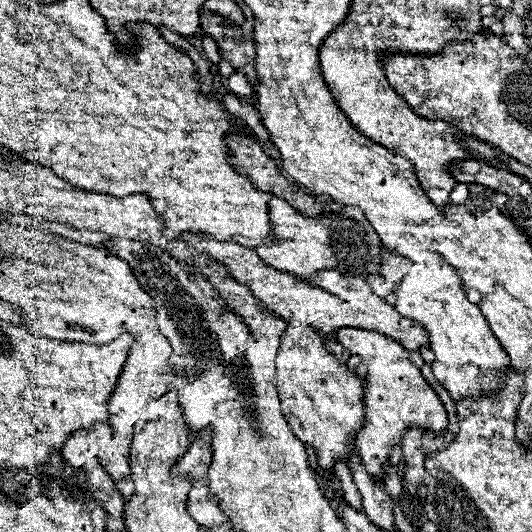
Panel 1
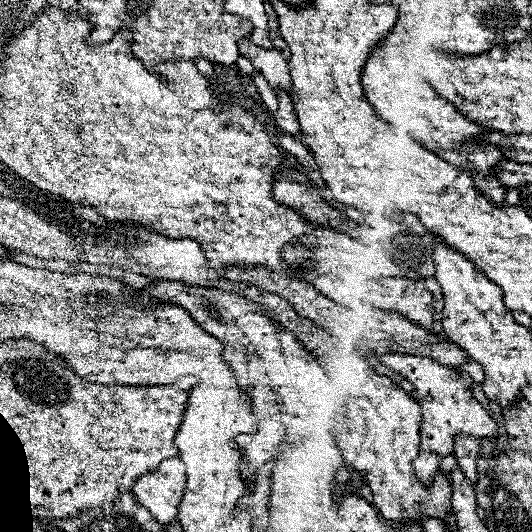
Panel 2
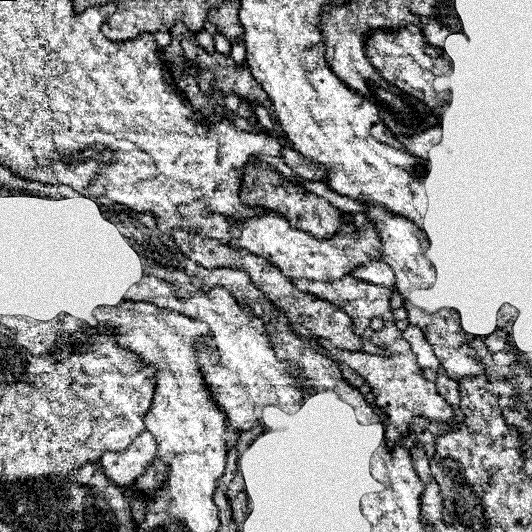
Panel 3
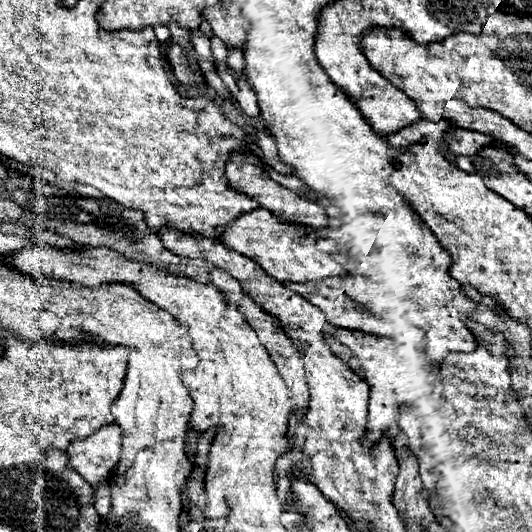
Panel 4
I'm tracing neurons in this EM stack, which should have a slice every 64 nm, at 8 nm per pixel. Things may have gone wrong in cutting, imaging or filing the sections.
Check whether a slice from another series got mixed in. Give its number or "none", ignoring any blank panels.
none

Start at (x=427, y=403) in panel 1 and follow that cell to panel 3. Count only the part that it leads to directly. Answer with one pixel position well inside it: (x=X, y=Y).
(x=397, y=383)

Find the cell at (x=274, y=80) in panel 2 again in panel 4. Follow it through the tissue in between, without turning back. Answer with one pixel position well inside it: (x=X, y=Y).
(x=225, y=22)

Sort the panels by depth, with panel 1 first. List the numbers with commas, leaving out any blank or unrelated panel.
1, 2, 4, 3

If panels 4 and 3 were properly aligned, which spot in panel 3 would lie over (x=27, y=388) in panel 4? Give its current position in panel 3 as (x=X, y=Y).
(x=57, y=407)

